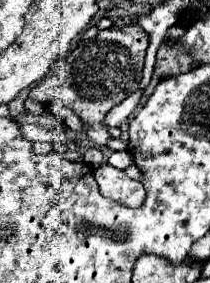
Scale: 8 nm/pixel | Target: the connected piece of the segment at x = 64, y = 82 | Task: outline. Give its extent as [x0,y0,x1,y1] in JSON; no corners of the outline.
[29,25,149,143]

